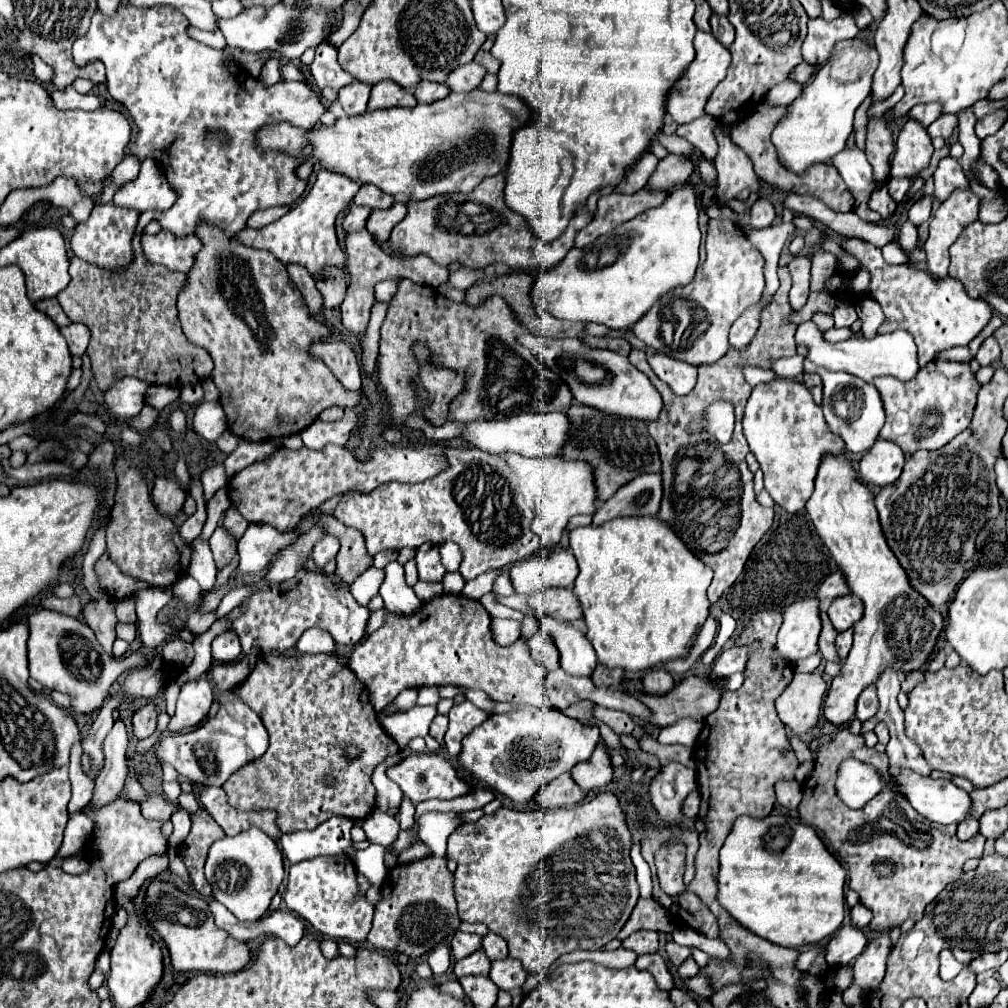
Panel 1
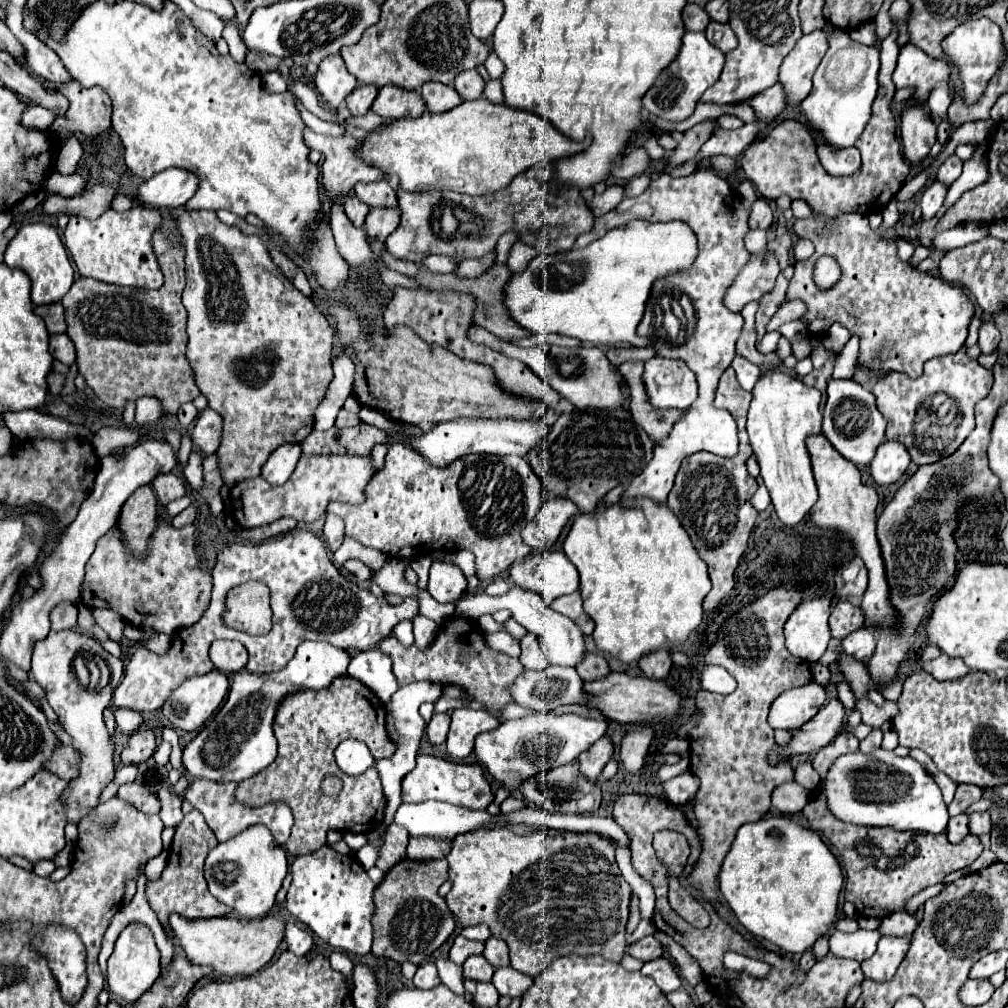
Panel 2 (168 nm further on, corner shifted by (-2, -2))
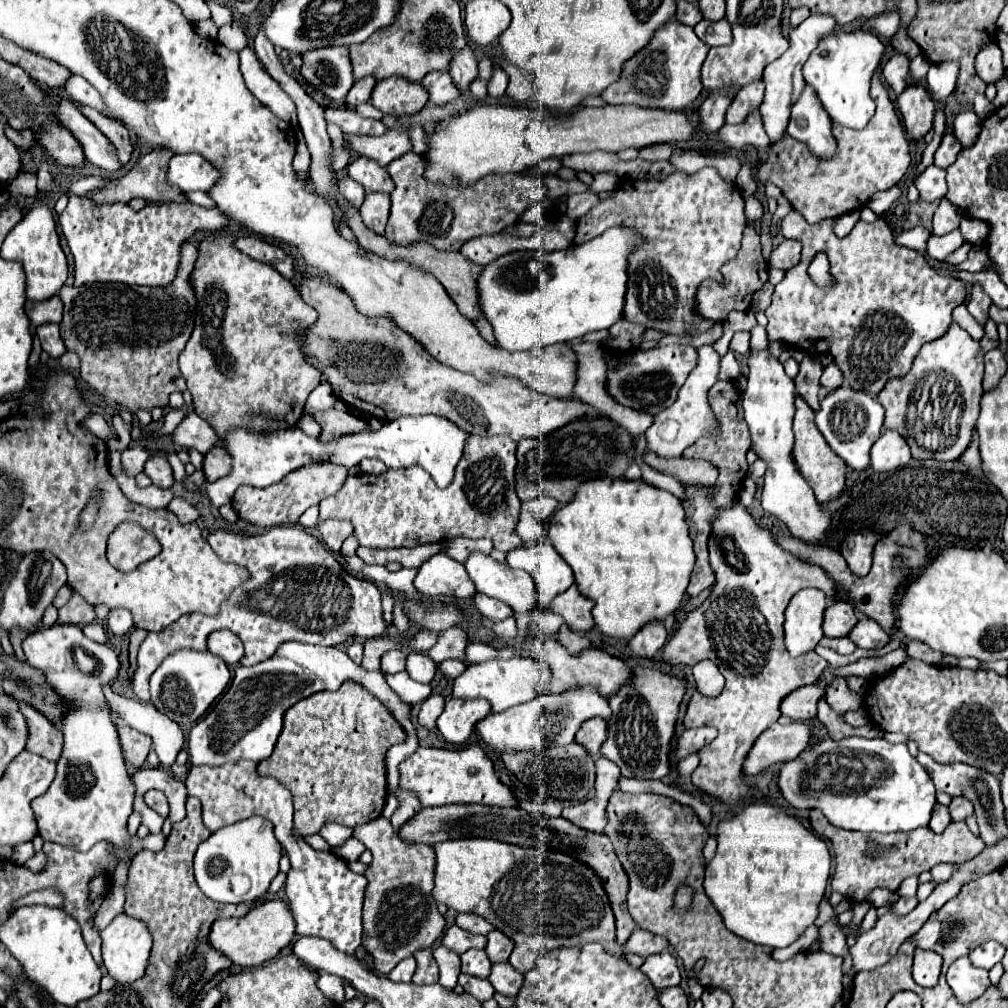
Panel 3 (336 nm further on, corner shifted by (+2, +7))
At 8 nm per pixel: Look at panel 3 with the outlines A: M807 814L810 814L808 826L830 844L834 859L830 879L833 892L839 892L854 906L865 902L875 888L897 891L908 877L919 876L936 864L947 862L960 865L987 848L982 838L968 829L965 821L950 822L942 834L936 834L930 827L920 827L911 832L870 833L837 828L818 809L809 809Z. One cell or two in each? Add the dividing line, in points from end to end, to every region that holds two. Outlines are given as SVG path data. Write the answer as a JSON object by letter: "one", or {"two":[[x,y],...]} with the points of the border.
{"A":"one"}

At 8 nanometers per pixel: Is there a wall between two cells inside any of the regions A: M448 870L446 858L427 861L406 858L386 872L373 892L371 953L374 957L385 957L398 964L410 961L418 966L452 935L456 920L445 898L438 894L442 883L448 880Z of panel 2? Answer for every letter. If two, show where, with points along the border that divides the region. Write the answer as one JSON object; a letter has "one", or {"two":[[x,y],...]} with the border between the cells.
{"A":"one"}

